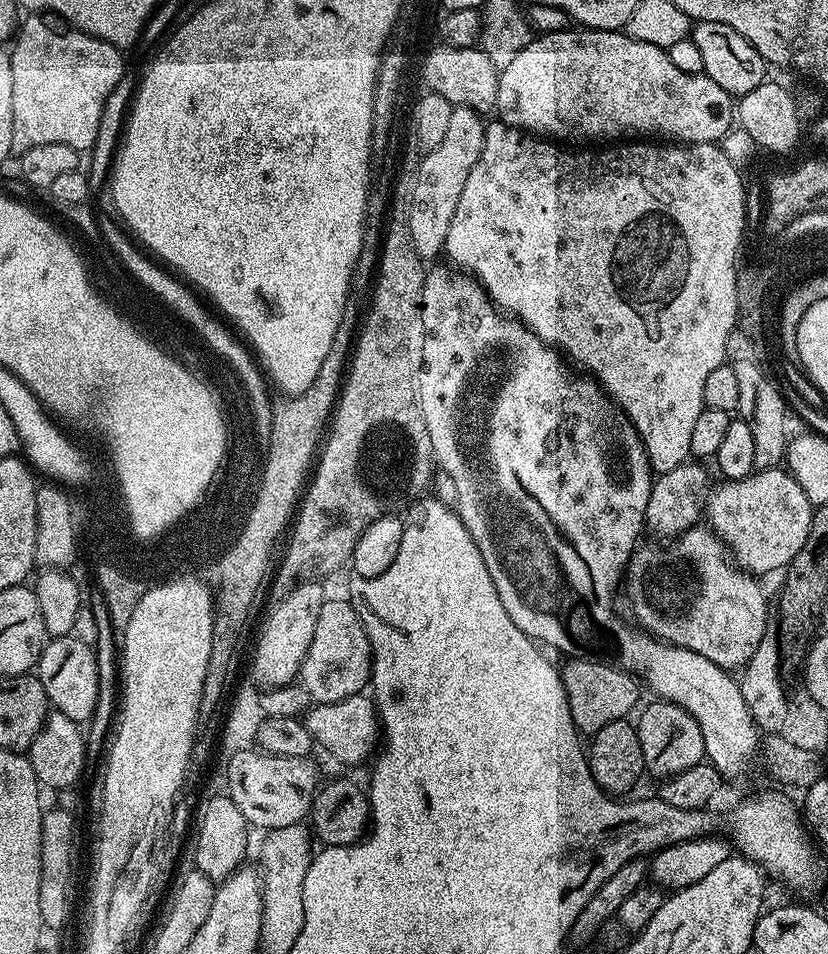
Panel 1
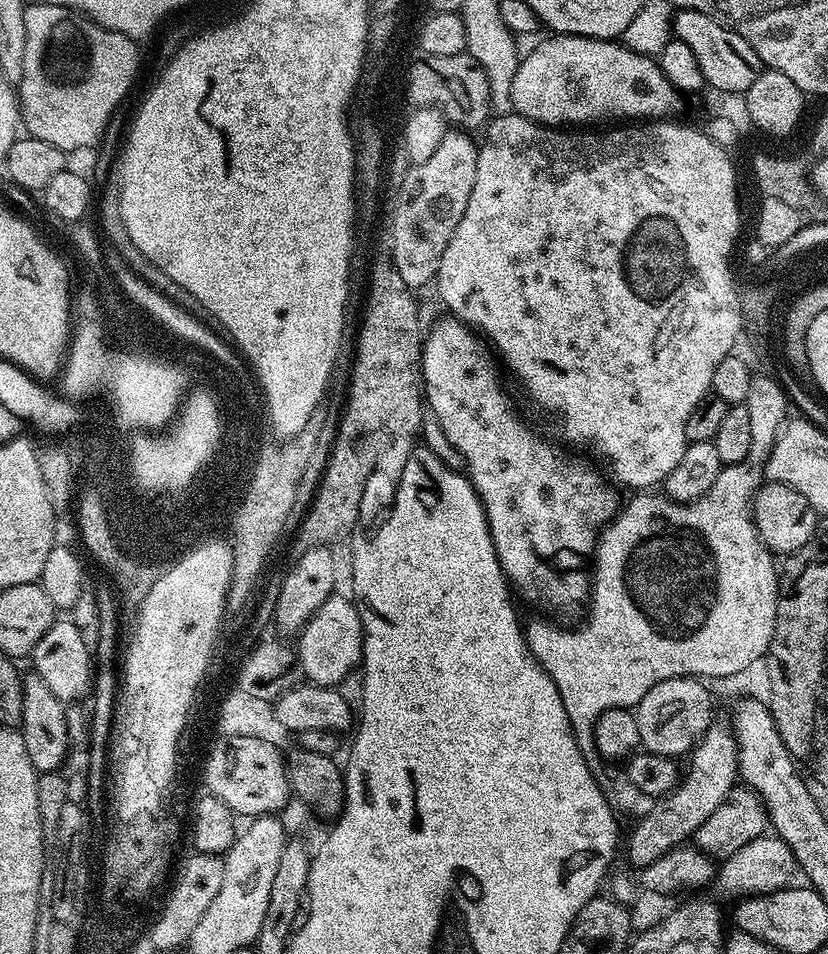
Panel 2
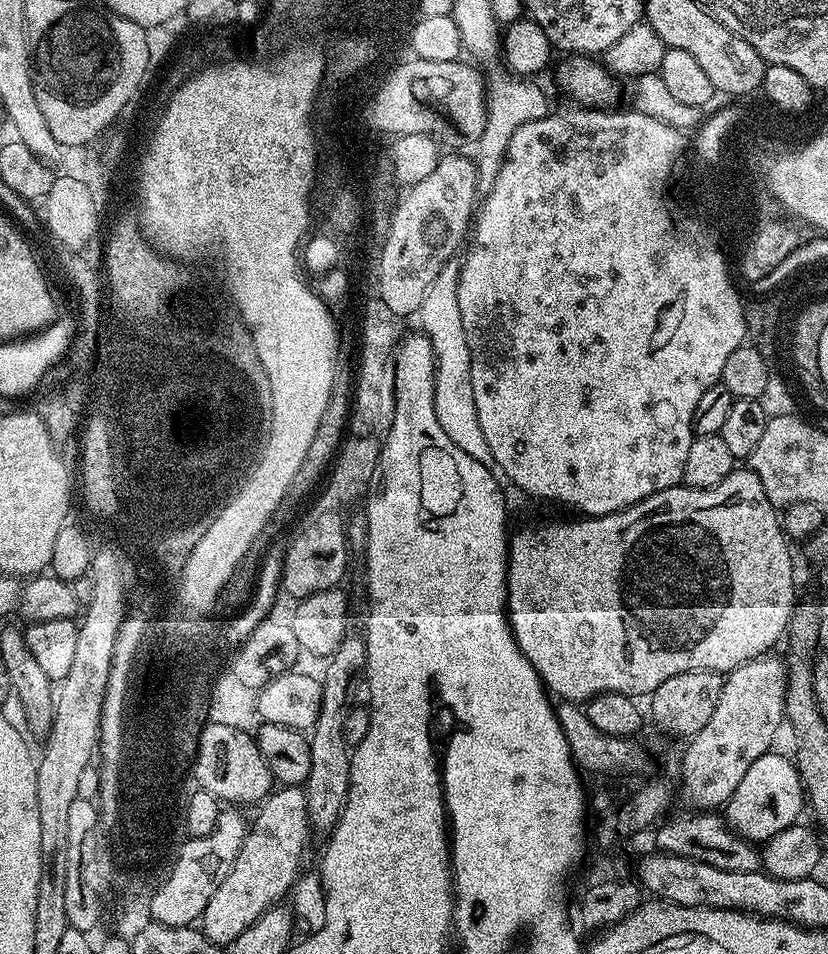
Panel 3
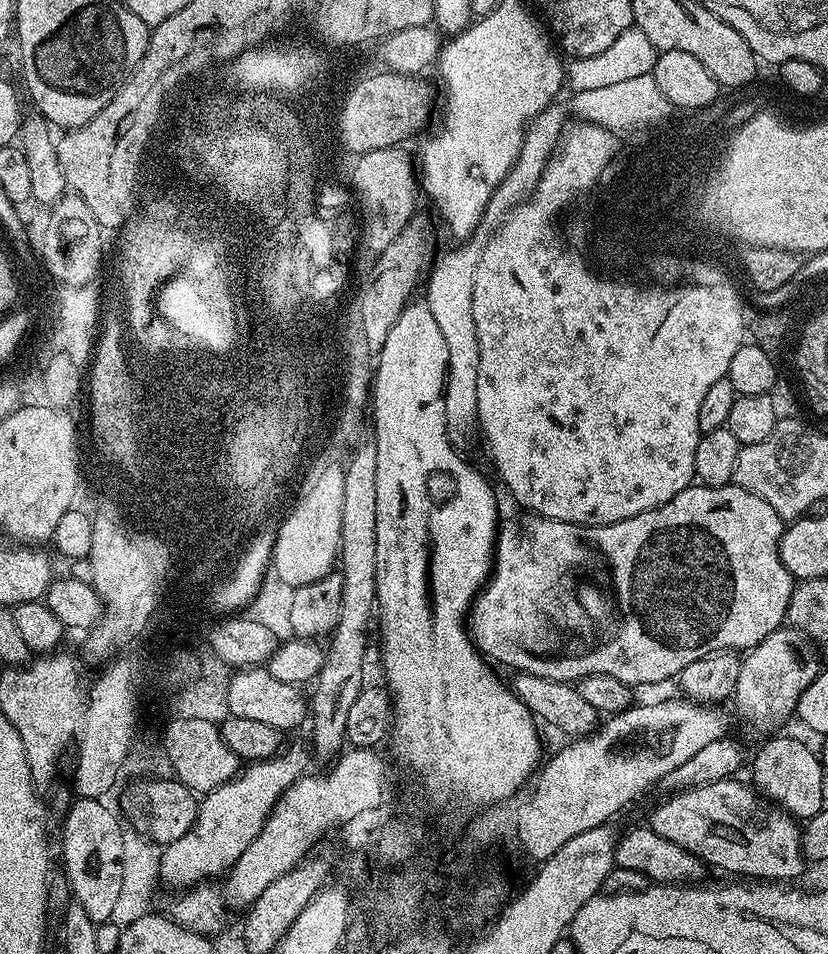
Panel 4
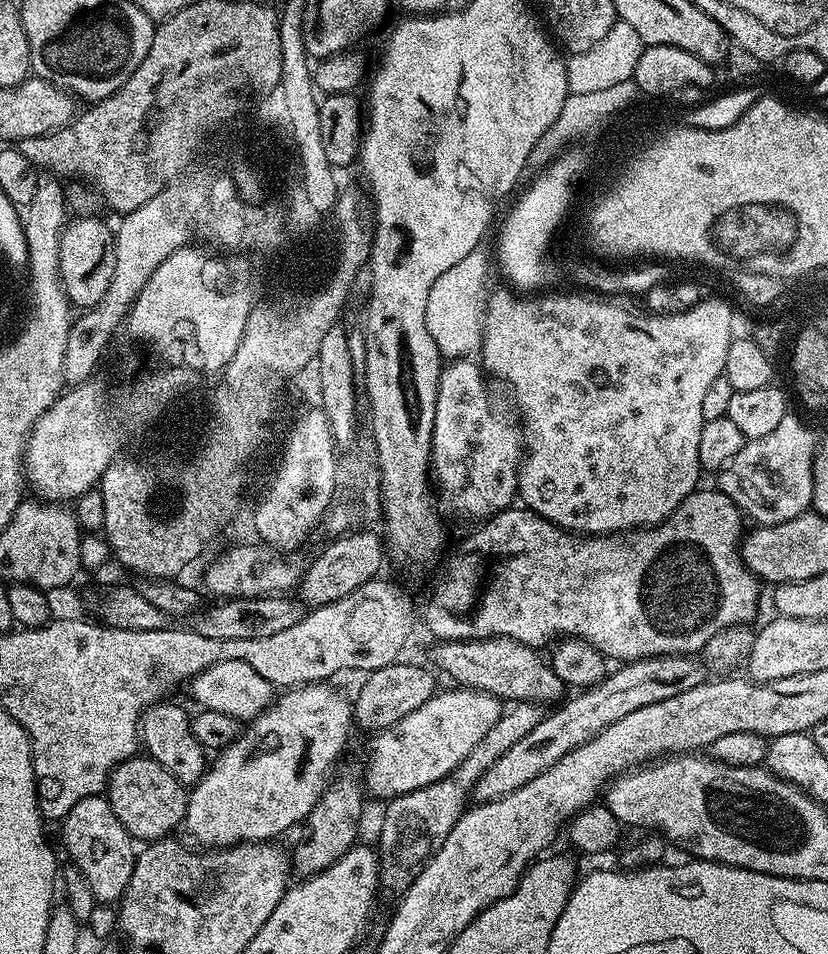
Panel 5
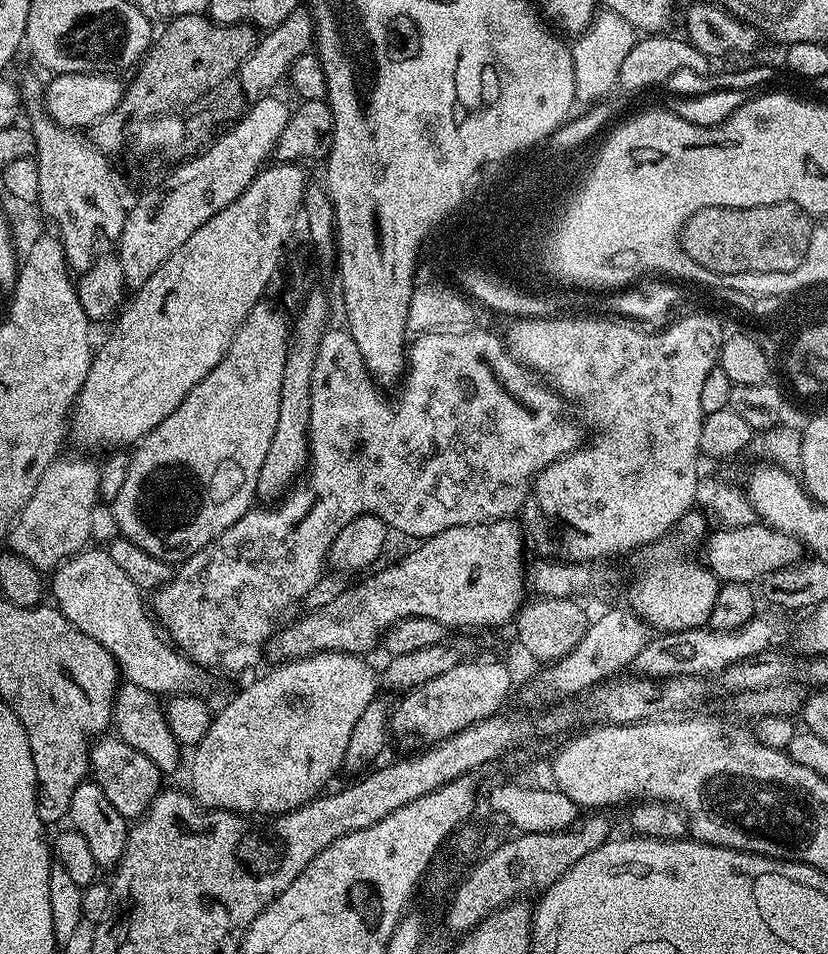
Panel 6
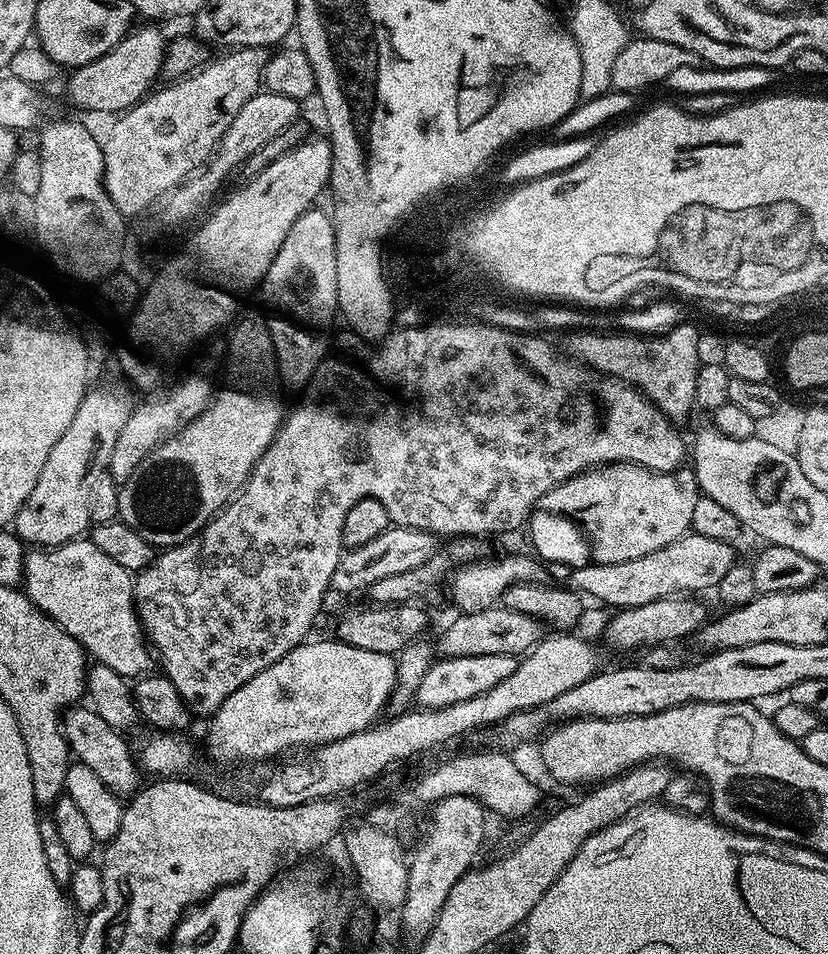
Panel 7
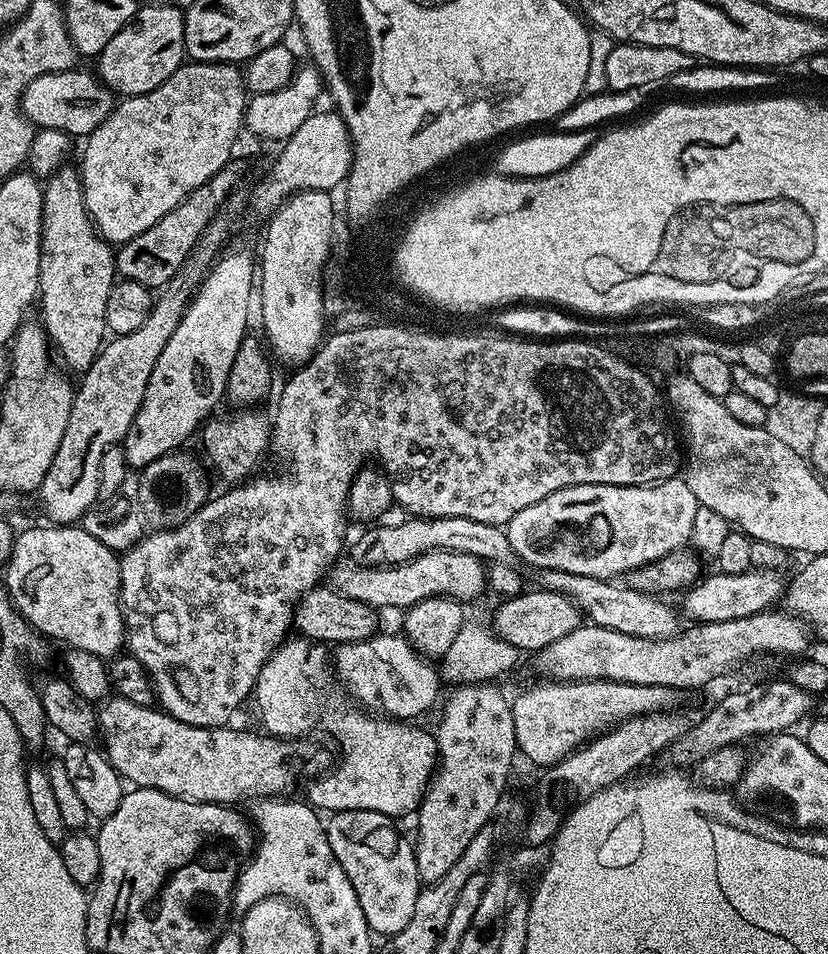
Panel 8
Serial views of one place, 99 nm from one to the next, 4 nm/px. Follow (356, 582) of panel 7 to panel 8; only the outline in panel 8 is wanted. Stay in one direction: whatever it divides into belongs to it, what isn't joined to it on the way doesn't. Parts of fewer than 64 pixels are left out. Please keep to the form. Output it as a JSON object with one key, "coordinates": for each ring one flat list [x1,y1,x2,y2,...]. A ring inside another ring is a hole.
{"coordinates":[[411,517,398,524,378,524,369,528,352,548,355,563,369,567,404,564,422,553,447,551,466,553,487,563,504,563,510,567,521,565,520,556,510,545,507,531,497,524,474,522,466,518,434,519,432,517],[540,568,535,571,535,585,542,590,566,595,583,612,583,615,596,625,606,629,618,630,619,633,632,634,635,637,650,638,651,640,668,640,679,635,682,621,677,612,657,595,636,591,627,585,602,579,589,578,586,575,571,574,562,570,546,570]]}

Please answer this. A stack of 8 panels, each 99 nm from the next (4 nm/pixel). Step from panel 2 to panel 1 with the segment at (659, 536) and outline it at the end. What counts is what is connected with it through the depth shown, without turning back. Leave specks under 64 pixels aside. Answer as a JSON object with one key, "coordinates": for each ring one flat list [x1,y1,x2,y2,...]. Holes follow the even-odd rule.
{"coordinates":[[741,330,732,331,726,342,726,362,734,370,734,378,738,381,739,419,745,420,750,426,750,434,754,434,756,468,774,468,783,465,788,455,790,409,773,377,764,372,758,362,757,351,754,350,750,338],[711,527,691,528,669,544,672,545,661,552,656,548,640,546,632,553,622,580,622,592,628,595,628,608,632,611,631,619,649,636,678,648,694,650,694,654,710,658,710,662,719,668,743,669,758,649,770,621,768,600,760,589,761,581,734,563,728,549],[572,658,567,663,568,665,563,665,562,668,564,689,568,695,574,726,581,737,592,738,608,723,623,720,628,716,627,712,636,704,637,684,629,673,596,658]]}

